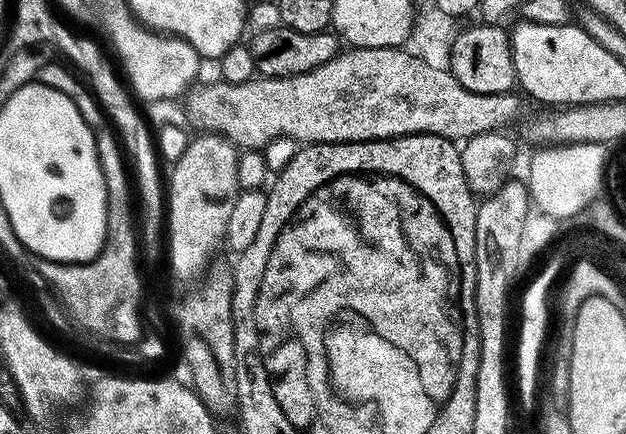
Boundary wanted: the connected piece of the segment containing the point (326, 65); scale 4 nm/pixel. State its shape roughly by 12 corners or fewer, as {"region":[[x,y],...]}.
{"region":[[349,48],[306,74],[197,86],[200,129],[464,141],[513,92],[470,93],[407,49]]}

